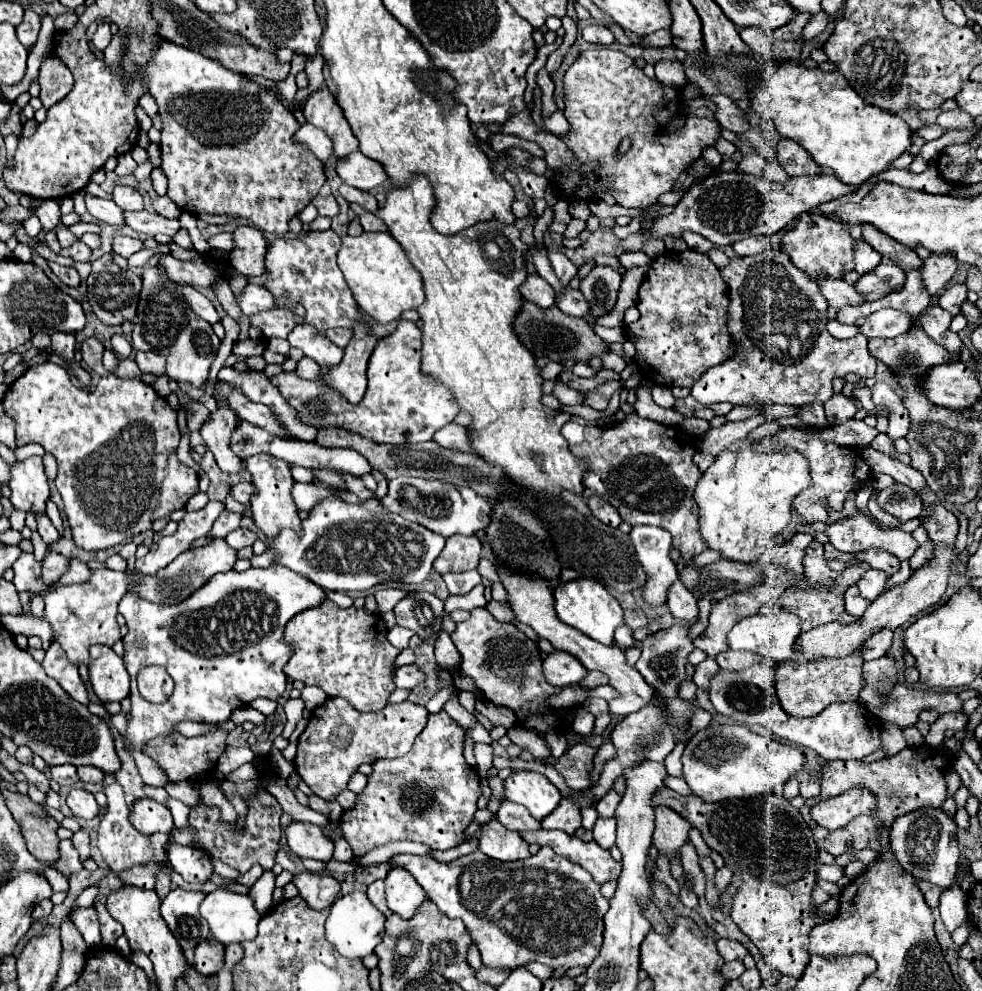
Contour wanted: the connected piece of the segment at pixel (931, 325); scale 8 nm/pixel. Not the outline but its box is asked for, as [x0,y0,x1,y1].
[920,304,962,356]

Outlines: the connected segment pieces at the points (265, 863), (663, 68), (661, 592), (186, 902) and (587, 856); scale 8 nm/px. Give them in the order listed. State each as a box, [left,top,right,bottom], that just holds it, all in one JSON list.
[[170,790,282,872],[656,60,688,86],[630,526,678,604],[160,888,210,956],[522,830,622,884]]

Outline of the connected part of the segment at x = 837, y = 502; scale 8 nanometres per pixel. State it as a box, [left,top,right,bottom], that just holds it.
[758,428,870,522]

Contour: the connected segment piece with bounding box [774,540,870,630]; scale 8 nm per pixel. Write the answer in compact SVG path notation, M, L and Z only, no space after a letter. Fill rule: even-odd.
M812 540L810 546L806 548L806 556L804 556L804 576L810 582L816 582L816 588L810 590L794 590L788 588L774 604L774 608L778 608L780 612L792 612L796 616L800 616L802 620L802 630L810 630L810 628L818 628L822 624L828 622L840 622L840 624L852 624L858 622L860 618L851 616L842 608L842 602L838 602L838 596L844 596L846 588L852 584L858 584L858 580L862 578L864 572L868 572L870 566L866 562L858 562L854 566L848 566L844 572L834 572L828 568L828 562L824 560L824 548L820 542Z

